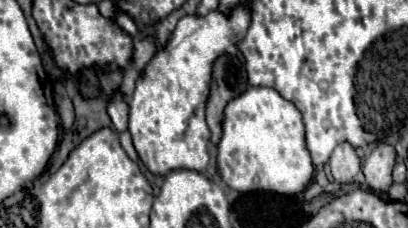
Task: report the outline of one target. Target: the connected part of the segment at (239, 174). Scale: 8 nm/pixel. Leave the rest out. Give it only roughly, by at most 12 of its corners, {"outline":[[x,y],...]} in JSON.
{"outline":[[248,87],[226,105],[218,175],[240,193],[312,181],[302,113]]}

